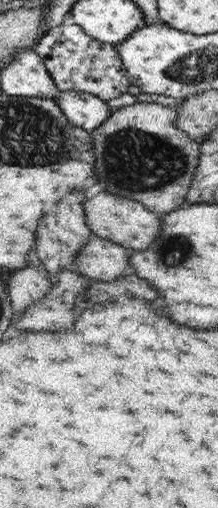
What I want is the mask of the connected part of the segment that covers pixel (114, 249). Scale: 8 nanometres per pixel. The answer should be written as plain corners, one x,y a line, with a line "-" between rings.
92,235
88,242
79,249
75,261
69,266
70,270
95,281
113,281
121,277
123,272
132,272
127,270
131,268
130,262
127,262
129,252
123,246
97,235

